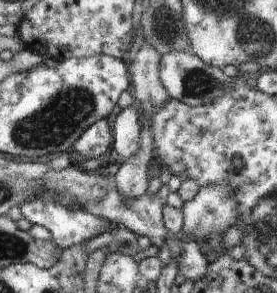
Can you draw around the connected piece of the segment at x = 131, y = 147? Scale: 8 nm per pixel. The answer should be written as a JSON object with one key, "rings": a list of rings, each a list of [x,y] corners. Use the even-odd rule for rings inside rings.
{"rings":[[[135,104],[122,110],[116,118],[114,118],[114,126],[112,126],[114,158],[124,161],[134,156],[139,148],[141,123],[139,117],[141,114]]]}

